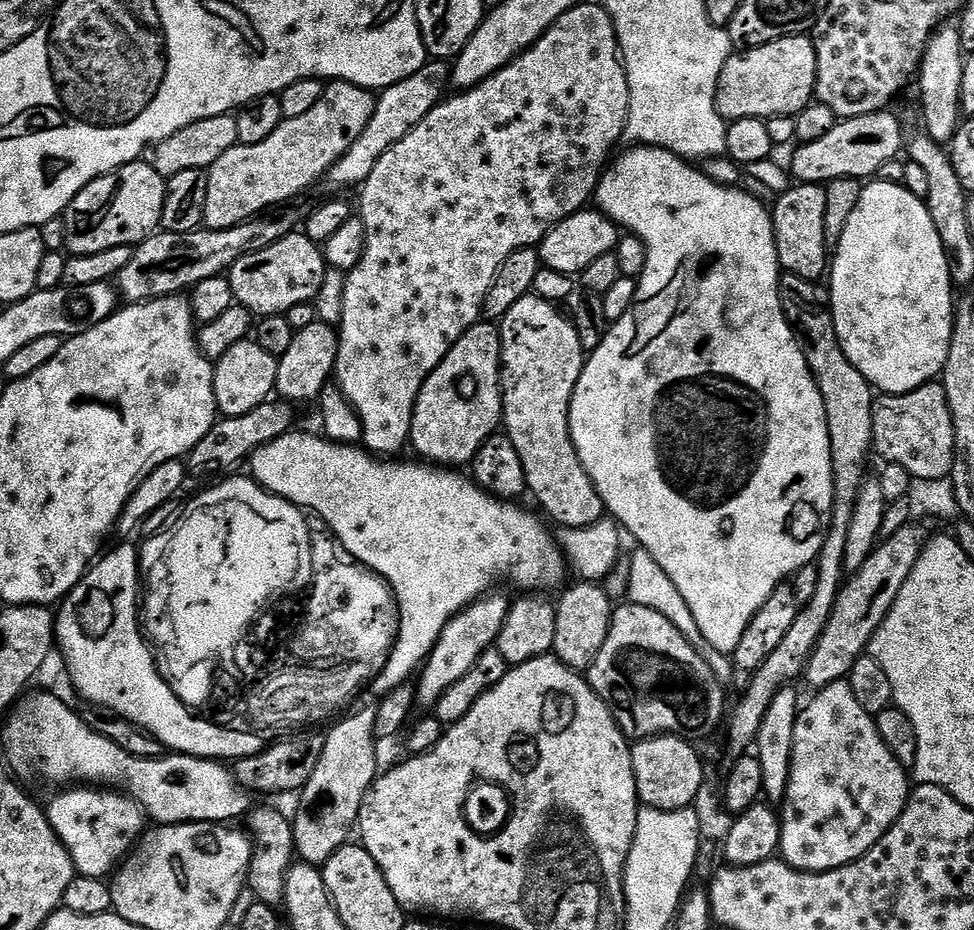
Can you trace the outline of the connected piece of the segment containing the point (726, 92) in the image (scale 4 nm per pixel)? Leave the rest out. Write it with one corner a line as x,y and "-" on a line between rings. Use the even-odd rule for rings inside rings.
785,34
762,46
737,51
722,66
716,108
725,121
769,116
795,116
816,94
816,47
804,34

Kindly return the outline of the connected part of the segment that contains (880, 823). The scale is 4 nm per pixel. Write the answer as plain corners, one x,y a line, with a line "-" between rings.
847,679
835,680
819,689
812,701
800,709
794,726
794,750
790,782
782,805
780,819
779,859
799,872
829,872
846,866
870,851
890,830
908,801
910,776
890,754
886,742
876,729
876,721
854,698

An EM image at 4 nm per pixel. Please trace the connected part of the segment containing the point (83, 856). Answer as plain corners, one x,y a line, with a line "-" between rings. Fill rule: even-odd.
72,786
58,792
60,793
46,804
46,815
62,846
70,854
77,873
99,880
111,877
124,863
129,853
135,849
146,831
146,825
144,825
146,813
143,805
123,791
105,790
100,786

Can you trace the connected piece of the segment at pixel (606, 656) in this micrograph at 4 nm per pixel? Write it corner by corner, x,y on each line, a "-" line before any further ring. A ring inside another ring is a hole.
624,602
621,608
619,605
613,611
606,642
602,642
598,658
594,658
594,662
588,667
586,679
598,698
606,702
610,714
632,742
651,736
708,736
719,724
721,727
726,716
721,681
717,680
712,667
704,661
701,651
693,647
680,633
678,626
670,622
670,618
662,618
662,614
658,614
658,610
650,610
650,606

